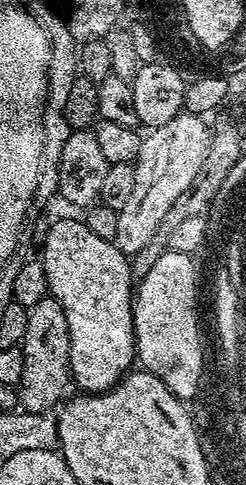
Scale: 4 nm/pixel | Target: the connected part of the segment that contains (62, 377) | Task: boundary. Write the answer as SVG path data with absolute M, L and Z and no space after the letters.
M51 294L28 309L22 347L26 366L22 366L22 378L18 385L19 407L26 412L47 412L55 409L65 399L64 391L70 388L72 371L70 370L70 326L67 322L66 310Z

